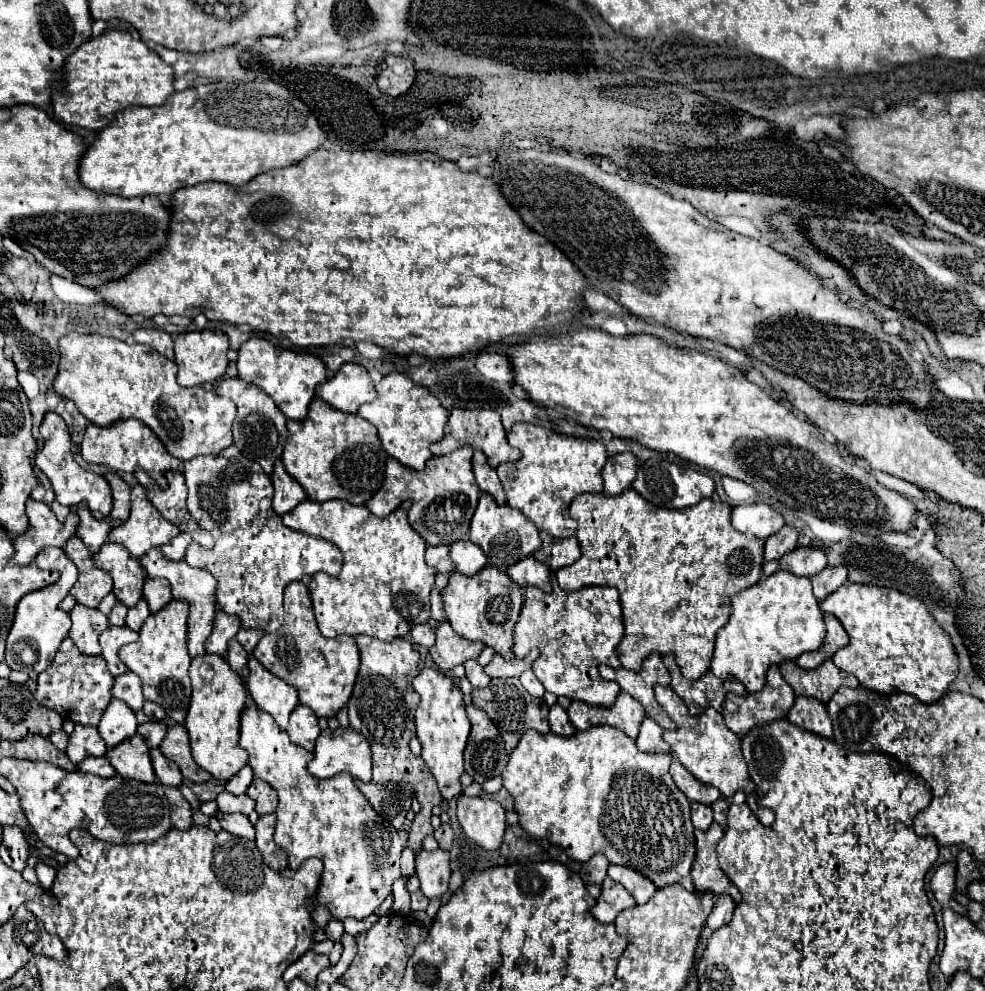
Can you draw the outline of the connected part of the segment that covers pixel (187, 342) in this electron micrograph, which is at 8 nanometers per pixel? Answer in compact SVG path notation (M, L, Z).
M195 330L195 332L181 332L175 338L175 364L179 366L177 382L181 386L201 386L205 382L217 382L223 378L227 370L227 350L229 338L221 330Z

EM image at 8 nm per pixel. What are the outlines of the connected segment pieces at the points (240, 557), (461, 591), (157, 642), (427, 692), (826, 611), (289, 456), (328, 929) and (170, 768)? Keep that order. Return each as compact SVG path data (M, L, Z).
M197 456L195 460L183 462L183 476L189 488L187 510L193 520L211 532L215 538L215 548L207 550L201 546L187 546L185 562L195 568L205 568L217 580L217 604L225 614L235 614L241 618L243 628L261 628L265 632L275 632L283 624L283 588L293 580L303 580L305 576L313 576L315 572L327 572L337 576L343 566L341 550L323 540L297 530L287 528L281 522L281 516L275 516L271 508L273 482L263 472L263 468L247 460L239 458L219 458L219 456Z
M485 566L475 576L453 574L449 584L441 592L447 618L455 632L467 640L477 640L491 646L497 654L507 660L513 660L513 628L519 620L519 612L523 608L525 590L515 584L507 574L499 572L497 568Z
M171 600L165 608L151 614L143 628L139 630L139 640L135 644L123 646L119 650L121 662L141 678L141 688L145 700L159 704L169 718L183 724L191 698L191 682L187 676L191 656L187 652L187 616L189 604L185 600Z
M423 668L419 676L415 676L413 688L421 696L421 702L415 710L417 738L421 742L421 758L433 772L443 798L449 802L463 792L463 786L461 786L461 774L465 772L463 750L467 744L469 728L471 728L469 718L465 714L463 692L459 690L457 684L453 684L451 678L431 668Z
M843 584L819 604L823 616L835 616L849 634L849 644L833 654L839 670L853 674L863 688L883 696L905 692L923 704L939 700L957 678L959 660L949 634L935 624L925 604L899 590Z
M315 398L309 406L307 420L287 420L289 438L283 448L281 462L313 502L333 498L351 504L365 504L383 484L387 452L381 446L377 428L357 414L345 414L331 404Z
M333 918L327 922L327 926L325 926L325 934L327 934L328 939L339 942L339 940L341 940L341 934L343 933L344 927L341 922L337 922L337 920L333 920Z
M153 748L151 750L151 760L153 760L153 768L155 768L155 774L157 774L157 780L163 784L163 786L173 786L173 788L179 788L183 784L183 776L177 768L175 762L167 760L159 748Z

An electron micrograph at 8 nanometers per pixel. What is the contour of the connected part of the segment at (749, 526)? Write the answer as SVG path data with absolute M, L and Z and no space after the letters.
M747 504L731 510L731 524L735 530L753 534L757 538L769 538L785 526L785 520L769 504Z

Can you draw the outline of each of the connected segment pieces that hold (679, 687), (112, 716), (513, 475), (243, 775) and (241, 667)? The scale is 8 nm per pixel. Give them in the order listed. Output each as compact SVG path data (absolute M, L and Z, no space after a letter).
M663 656L663 664L671 672L671 688L675 690L677 696L683 698L691 716L703 712L703 708L707 708L711 704L709 696L711 694L715 696L715 690L723 690L723 680L717 680L713 676L713 672L707 672L699 680L689 682L681 676L681 672L679 672L679 668L671 656Z
M113 700L105 708L97 730L99 730L101 738L105 740L107 748L115 748L123 740L135 736L137 720L135 720L135 714L131 712L131 708L127 708L127 704L119 704L119 700Z
M515 424L507 432L507 440L521 452L517 462L499 464L497 476L507 496L507 504L523 512L541 532L555 538L567 538L575 534L577 524L569 516L569 504L577 494L603 492L601 468L607 460L603 442L565 436L555 430L535 424Z
M245 766L225 784L225 790L231 792L231 794L245 794L249 784L251 784L251 780L253 780L253 772L251 772L249 766Z
M233 638L229 642L229 650L227 650L227 662L229 666L241 676L241 678L247 678L249 676L249 668L247 668L247 658L249 654L243 652L243 646Z

